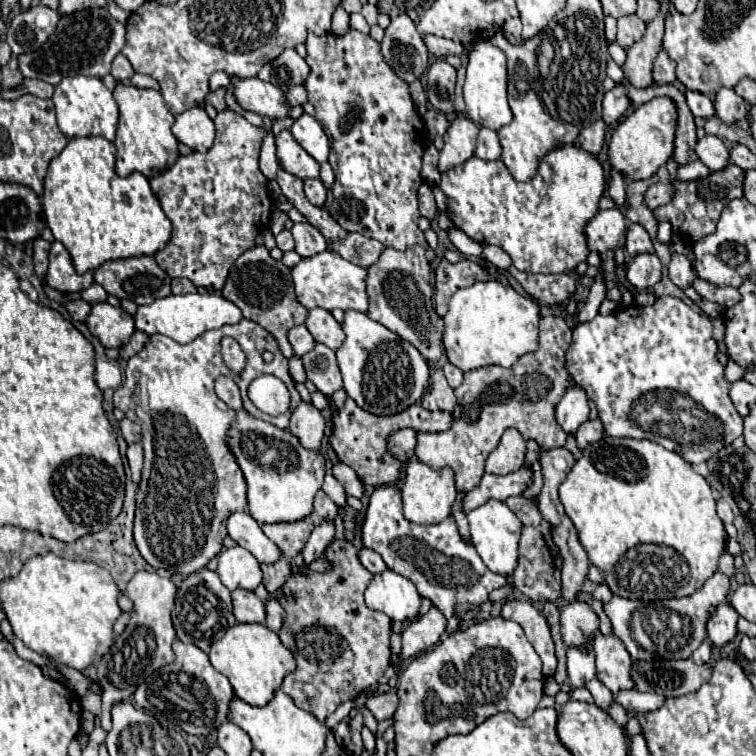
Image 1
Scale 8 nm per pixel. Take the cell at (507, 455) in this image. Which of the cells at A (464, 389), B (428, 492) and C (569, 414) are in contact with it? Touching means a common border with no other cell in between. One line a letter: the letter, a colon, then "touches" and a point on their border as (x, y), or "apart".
A: touches (499, 440)
B: apart
C: apart

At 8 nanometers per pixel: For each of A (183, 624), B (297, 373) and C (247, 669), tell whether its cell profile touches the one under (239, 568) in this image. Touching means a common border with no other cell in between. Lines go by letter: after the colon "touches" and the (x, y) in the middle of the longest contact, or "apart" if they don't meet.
A: touches (222, 582)
B: apart
C: apart

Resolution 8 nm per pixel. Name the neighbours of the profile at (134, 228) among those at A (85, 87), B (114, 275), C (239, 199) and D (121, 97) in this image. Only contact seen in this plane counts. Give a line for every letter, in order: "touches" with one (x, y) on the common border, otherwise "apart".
A: touches (92, 135)
B: touches (123, 258)
C: touches (164, 214)
D: touches (129, 174)

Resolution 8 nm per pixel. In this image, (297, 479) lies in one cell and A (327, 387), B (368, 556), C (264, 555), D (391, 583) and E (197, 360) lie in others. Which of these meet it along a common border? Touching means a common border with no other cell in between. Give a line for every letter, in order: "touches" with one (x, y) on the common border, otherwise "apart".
A: apart
B: apart
C: touches (253, 518)
D: apart
E: touches (236, 459)

